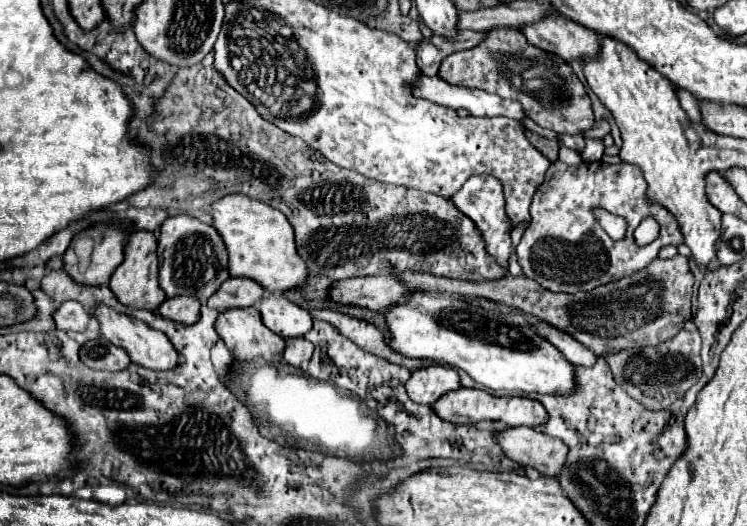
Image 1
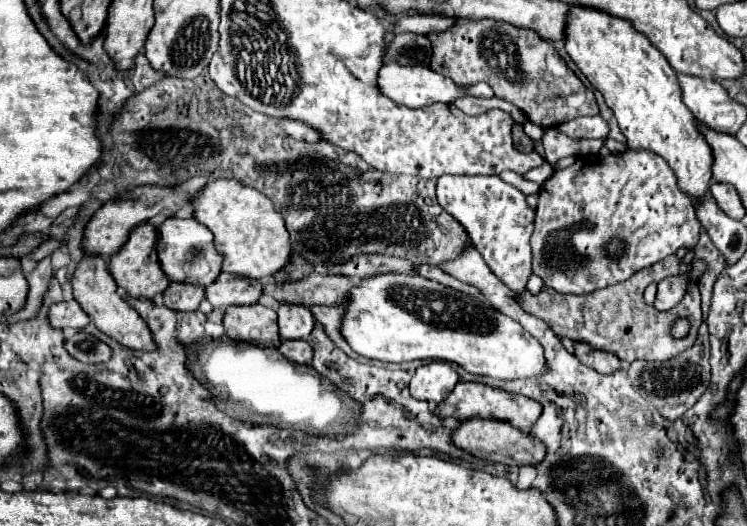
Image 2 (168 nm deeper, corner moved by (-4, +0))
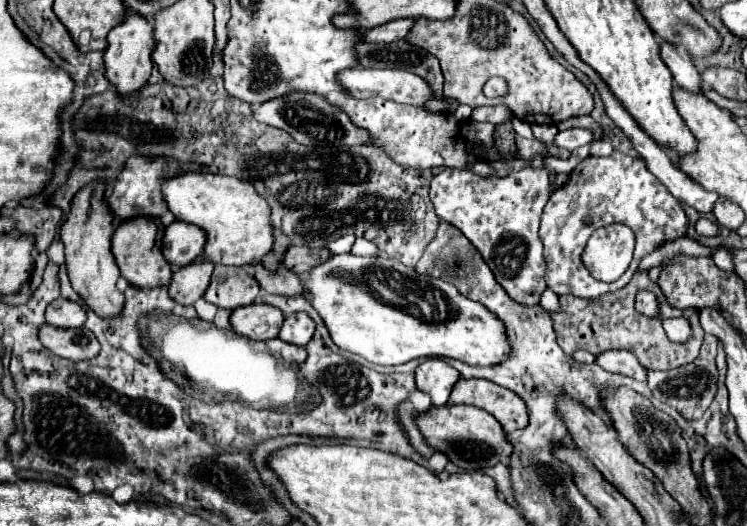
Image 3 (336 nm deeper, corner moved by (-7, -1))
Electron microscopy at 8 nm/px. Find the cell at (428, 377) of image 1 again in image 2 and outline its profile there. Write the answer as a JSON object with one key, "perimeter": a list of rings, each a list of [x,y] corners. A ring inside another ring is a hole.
{"perimeter":[[[433,361],[421,365],[411,379],[411,395],[421,401],[441,403],[447,393],[459,383],[459,375],[445,361]]]}

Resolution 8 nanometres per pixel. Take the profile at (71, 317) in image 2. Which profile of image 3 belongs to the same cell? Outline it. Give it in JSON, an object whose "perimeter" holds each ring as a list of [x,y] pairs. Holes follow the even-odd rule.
{"perimeter":[[[58,298],[46,308],[46,322],[54,328],[80,328],[86,322],[86,310],[66,298]]]}

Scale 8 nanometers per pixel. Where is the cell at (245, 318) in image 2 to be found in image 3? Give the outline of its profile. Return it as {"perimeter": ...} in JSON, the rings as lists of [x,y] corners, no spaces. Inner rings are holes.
{"perimeter":[[[262,302],[240,306],[232,310],[230,316],[232,330],[250,340],[270,340],[278,336],[282,322],[284,322],[282,312]]]}

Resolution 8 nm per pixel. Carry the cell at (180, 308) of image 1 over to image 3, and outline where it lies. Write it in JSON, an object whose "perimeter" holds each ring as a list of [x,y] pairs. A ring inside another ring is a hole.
{"perimeter":[[[200,258],[196,264],[178,268],[172,274],[172,282],[168,288],[170,296],[184,306],[194,304],[206,292],[208,284],[210,284],[212,270],[214,270],[214,264],[208,262],[206,258]]]}

